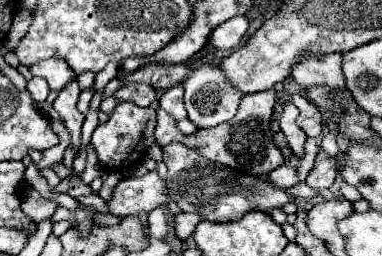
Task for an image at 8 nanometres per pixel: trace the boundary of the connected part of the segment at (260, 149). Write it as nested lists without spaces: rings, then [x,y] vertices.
[[[274,89],[254,93],[254,95],[244,95],[234,119],[230,119],[222,125],[216,125],[212,129],[198,129],[194,135],[188,135],[188,137],[178,131],[176,121],[172,116],[168,115],[164,109],[158,109],[158,125],[156,125],[154,137],[160,147],[164,143],[170,143],[171,140],[180,141],[210,161],[216,161],[226,167],[240,169],[240,171],[246,171],[252,175],[262,175],[262,173],[268,173],[280,165],[284,165],[284,157],[282,157],[280,149],[272,143],[272,131],[270,131],[274,101],[276,101]]]

